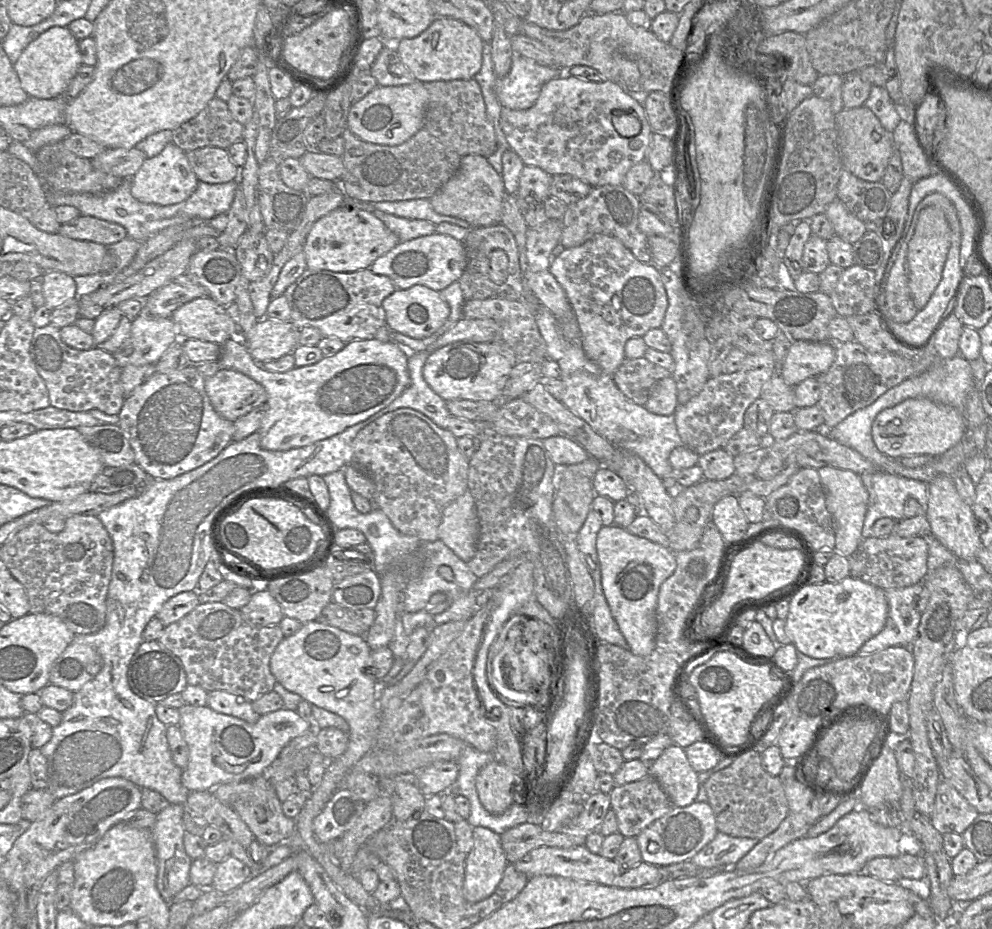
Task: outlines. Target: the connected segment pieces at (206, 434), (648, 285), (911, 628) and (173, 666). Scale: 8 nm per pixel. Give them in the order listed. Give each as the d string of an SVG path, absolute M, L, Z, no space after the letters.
M191 363L172 372L155 372L124 401L118 414L118 425L135 453L135 463L150 479L173 479L215 458L232 440L234 425L213 408L205 391L203 377Z
M597 234L578 247L565 249L558 257L556 257L555 261L550 265L549 270L563 288L576 315L581 331L582 349L584 350L586 356L608 375L613 376L625 359L624 347L625 343L629 339L633 337L643 337L643 335L645 335L650 329L660 328L662 325L668 306L668 301L665 287L660 277L659 269L654 264L644 264L640 262L628 248L626 248L617 238L613 236Z
M922 581L904 588L883 589L888 604L884 628L866 641L858 655L867 655L889 647L911 647L918 636L921 613L915 608L915 597L922 589Z
M158 640L141 642L130 662L127 679L136 695L153 704L158 704L173 694L181 693L188 685L180 659Z

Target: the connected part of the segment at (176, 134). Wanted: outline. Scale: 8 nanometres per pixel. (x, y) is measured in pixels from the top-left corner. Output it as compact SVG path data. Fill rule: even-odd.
M213 97L195 117L172 130L172 142L184 152L206 146L227 149L243 139L243 131L227 103Z

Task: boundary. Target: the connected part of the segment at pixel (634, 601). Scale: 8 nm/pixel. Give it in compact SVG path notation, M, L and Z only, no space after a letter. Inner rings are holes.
M618 525L602 526L596 549L600 563L602 589L611 614L637 656L647 656L656 649L656 609L661 584L676 569L675 552L646 538L631 534Z

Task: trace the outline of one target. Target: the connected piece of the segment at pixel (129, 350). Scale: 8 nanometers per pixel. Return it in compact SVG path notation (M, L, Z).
M143 305L139 315L132 320L130 336L112 355L121 369L127 365L155 364L178 339L178 330L171 317L153 317Z

